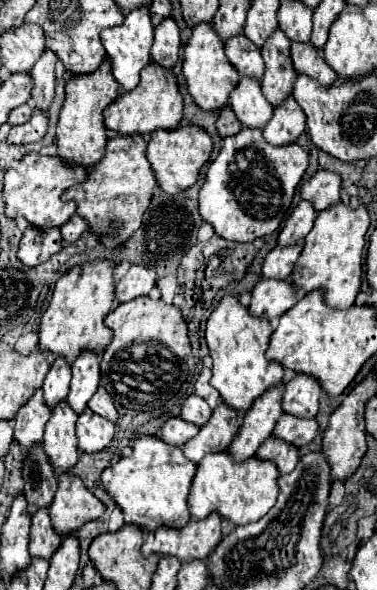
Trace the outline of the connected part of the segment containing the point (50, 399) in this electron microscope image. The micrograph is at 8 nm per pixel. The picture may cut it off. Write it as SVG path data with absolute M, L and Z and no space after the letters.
M57 357L43 383L45 403L49 407L57 405L59 401L63 401L67 397L69 381L71 381L71 365L67 365L67 361L63 361L63 357Z

